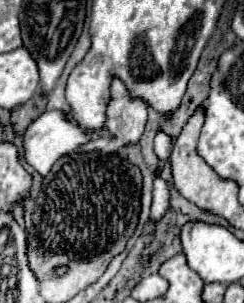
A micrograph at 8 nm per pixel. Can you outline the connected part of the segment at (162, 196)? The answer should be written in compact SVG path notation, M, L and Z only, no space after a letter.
M155 178L153 184L153 206L151 206L151 218L159 220L165 210L169 206L169 190L165 186L165 182L161 182L161 178Z

